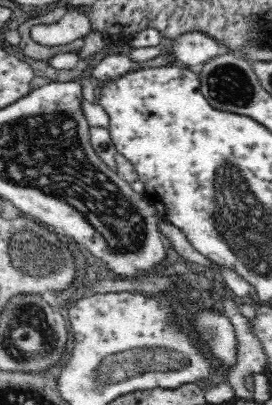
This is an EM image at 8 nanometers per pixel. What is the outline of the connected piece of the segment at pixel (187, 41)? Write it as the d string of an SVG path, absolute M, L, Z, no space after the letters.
M186 32L172 39L168 51L171 58L191 68L199 68L201 64L218 55L219 43L202 32Z

